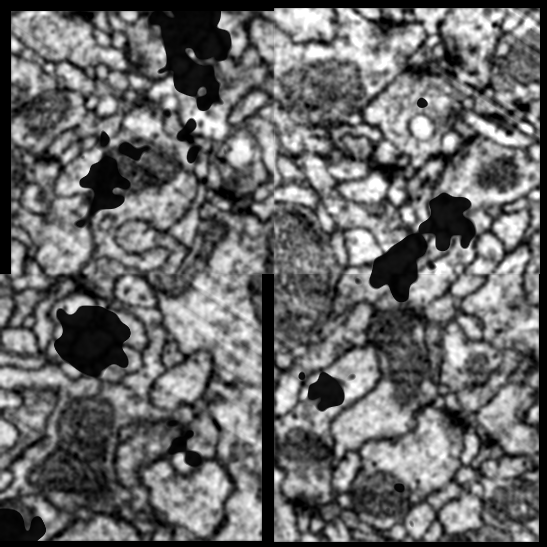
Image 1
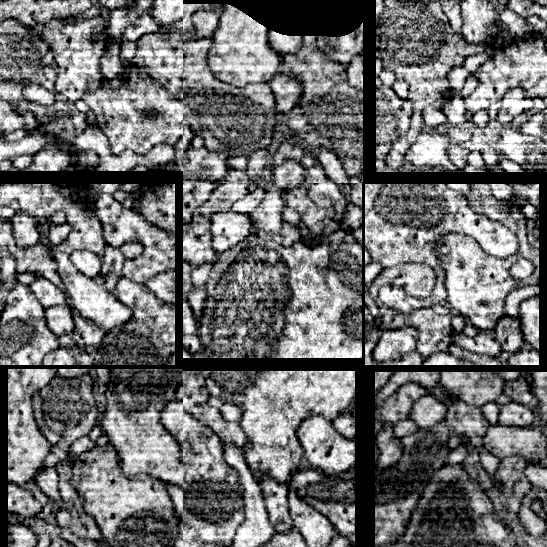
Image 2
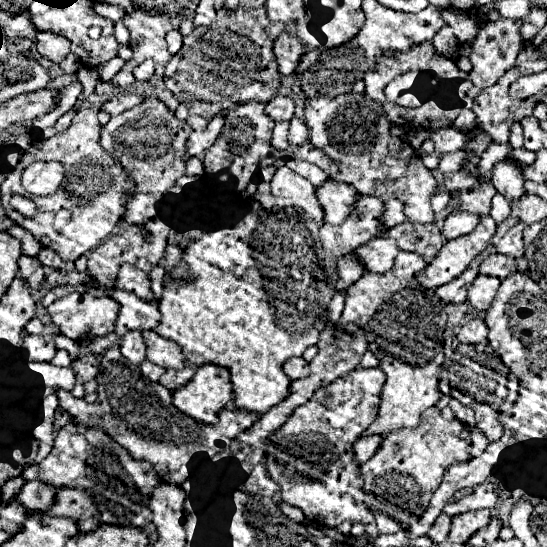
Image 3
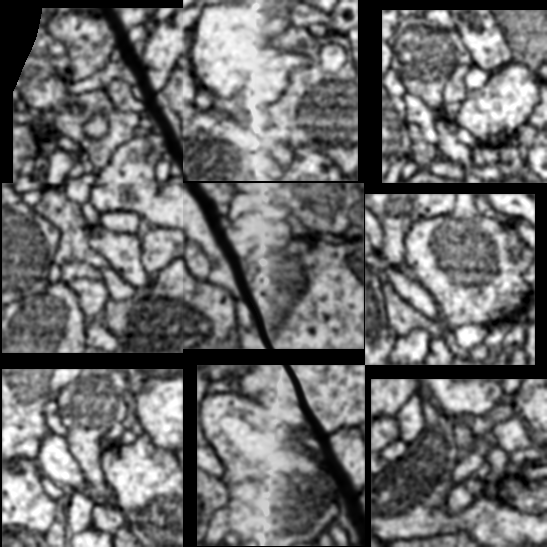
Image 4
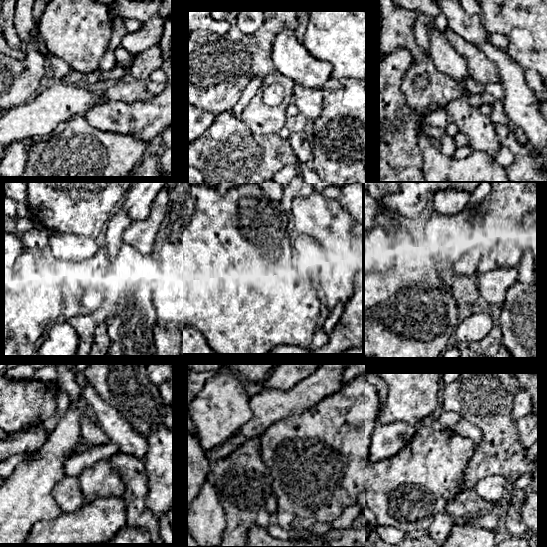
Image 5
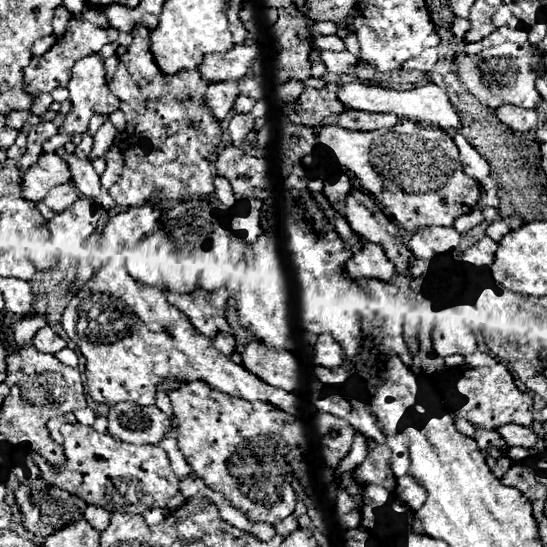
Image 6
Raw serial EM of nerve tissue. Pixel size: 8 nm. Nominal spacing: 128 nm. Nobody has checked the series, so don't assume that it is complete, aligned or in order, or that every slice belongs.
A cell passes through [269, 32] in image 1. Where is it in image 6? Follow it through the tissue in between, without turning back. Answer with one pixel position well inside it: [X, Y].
[220, 95]

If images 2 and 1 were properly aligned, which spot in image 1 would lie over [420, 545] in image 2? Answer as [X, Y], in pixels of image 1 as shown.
[107, 477]

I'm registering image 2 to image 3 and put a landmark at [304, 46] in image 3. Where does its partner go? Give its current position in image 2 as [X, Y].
[257, 91]

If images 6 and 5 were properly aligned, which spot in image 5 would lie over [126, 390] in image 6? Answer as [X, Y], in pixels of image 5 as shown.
[407, 402]

